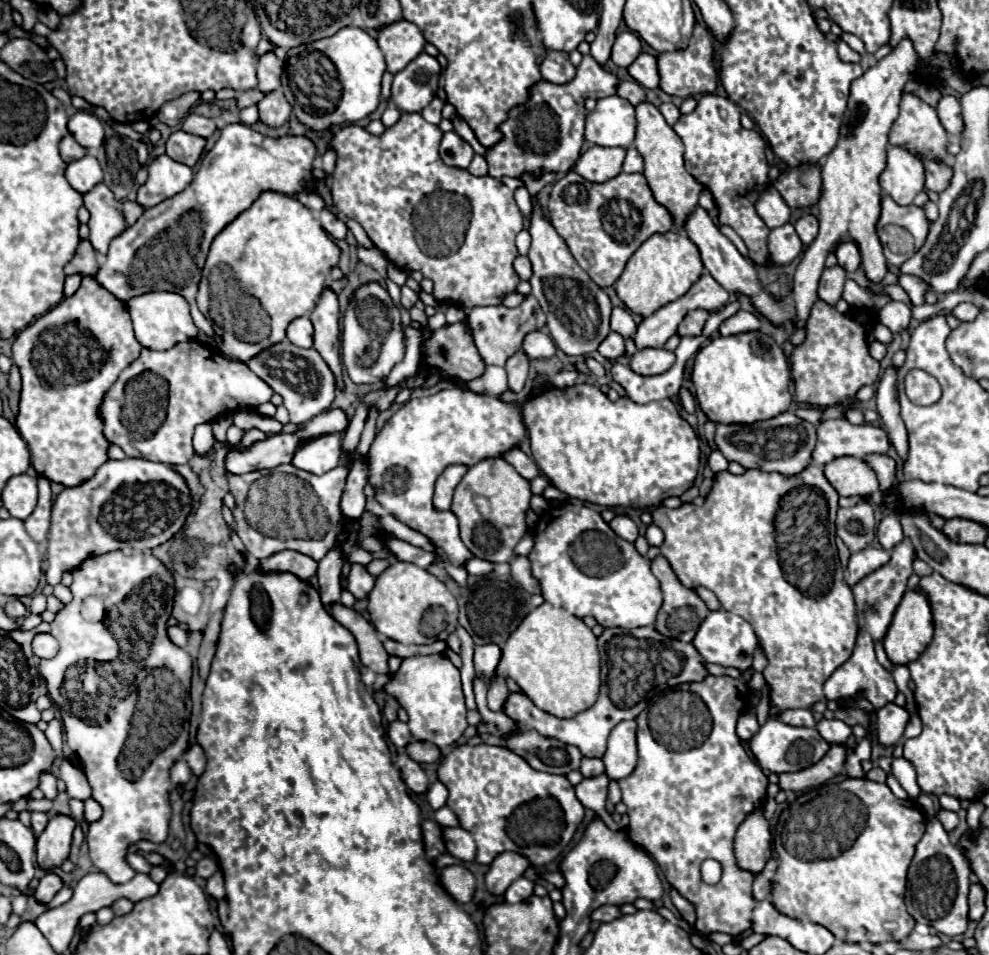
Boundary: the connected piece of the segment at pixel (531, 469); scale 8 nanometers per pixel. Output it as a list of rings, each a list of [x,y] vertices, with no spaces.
[[[518,447],[510,449],[510,451],[504,453],[502,457],[504,457],[524,479],[534,479],[534,477],[538,475],[538,467],[534,465],[534,461],[532,461],[524,451],[520,451]]]

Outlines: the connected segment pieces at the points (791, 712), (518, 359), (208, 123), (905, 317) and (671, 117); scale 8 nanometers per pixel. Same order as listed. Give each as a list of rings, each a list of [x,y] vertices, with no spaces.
[[[786,709],[780,713],[780,721],[788,725],[804,725],[804,727],[814,727],[814,717],[810,709]]]
[[[516,353],[506,361],[506,373],[508,373],[510,391],[514,393],[522,391],[528,377],[528,359],[524,357],[524,353]]]
[[[188,113],[182,119],[182,129],[186,133],[214,133],[216,123],[214,123],[214,119],[208,119],[208,117],[202,117],[196,113]]]
[[[890,301],[886,307],[880,309],[878,313],[878,321],[884,323],[892,333],[902,333],[906,331],[906,327],[910,325],[910,319],[912,319],[912,313],[908,309],[908,305],[904,303],[896,303],[896,301]]]
[[[662,103],[660,105],[660,113],[664,115],[668,125],[674,125],[678,121],[678,117],[680,117],[680,111],[678,111],[678,107],[674,103]]]

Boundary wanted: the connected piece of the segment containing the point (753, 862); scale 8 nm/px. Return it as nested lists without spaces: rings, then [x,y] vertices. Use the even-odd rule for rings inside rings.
[[[758,809],[752,813],[752,817],[746,817],[734,837],[734,855],[738,867],[750,871],[752,875],[758,875],[772,855],[770,841],[770,825],[764,819],[762,809]]]

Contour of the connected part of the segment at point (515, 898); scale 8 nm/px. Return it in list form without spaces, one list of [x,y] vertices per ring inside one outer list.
[[[520,877],[520,879],[516,879],[516,881],[506,889],[504,901],[506,901],[506,903],[520,903],[520,901],[524,901],[524,899],[528,899],[528,897],[532,895],[532,889],[534,889],[534,883],[528,881],[528,879],[524,879],[524,877]]]

